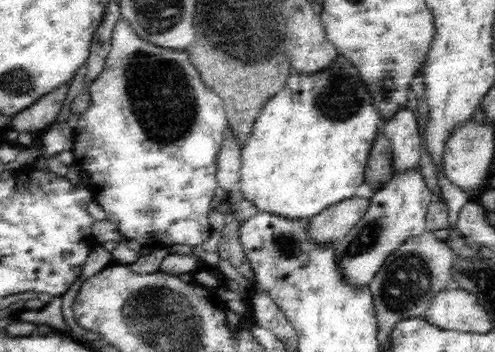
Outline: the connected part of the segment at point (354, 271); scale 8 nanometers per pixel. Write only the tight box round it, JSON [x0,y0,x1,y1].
[333,166,432,289]

